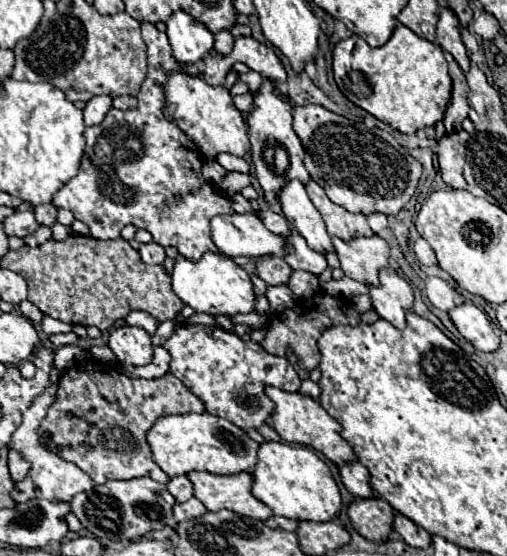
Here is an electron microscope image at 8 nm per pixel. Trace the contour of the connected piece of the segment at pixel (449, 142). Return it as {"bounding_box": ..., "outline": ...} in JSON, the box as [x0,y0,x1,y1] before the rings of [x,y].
{"bounding_box":[437,130,471,189],"outline":[[[465,130],[455,134],[445,134],[437,144],[437,160],[441,178],[454,189],[466,189],[467,183],[463,176],[465,150],[471,136]]]}

